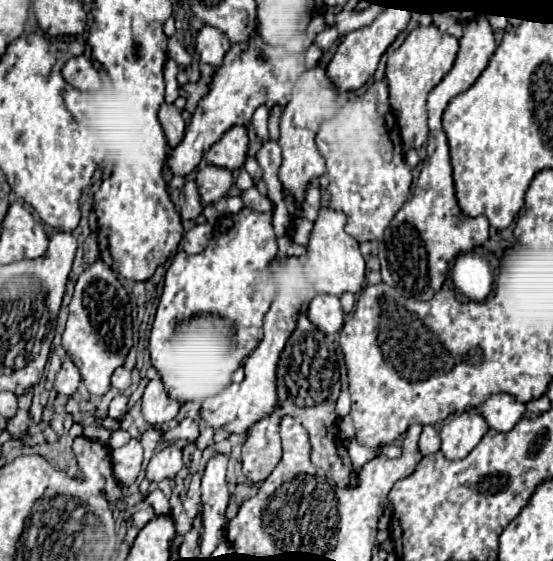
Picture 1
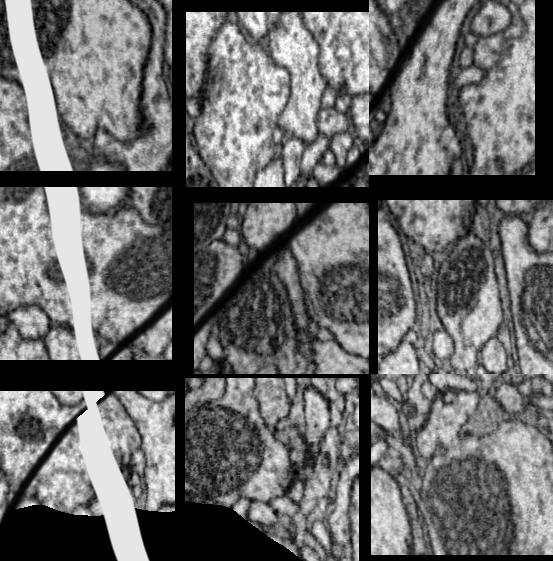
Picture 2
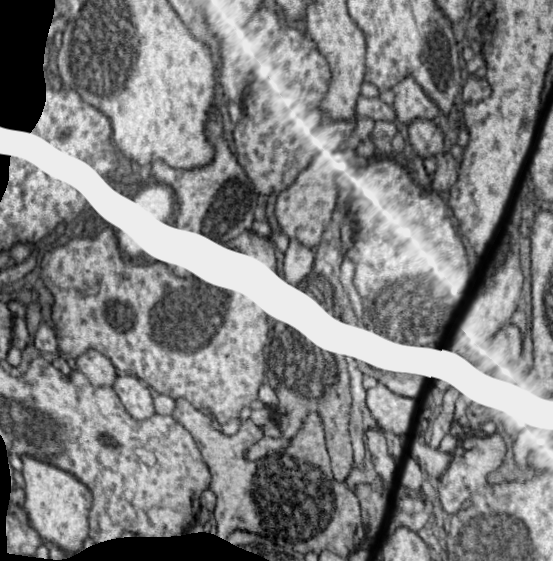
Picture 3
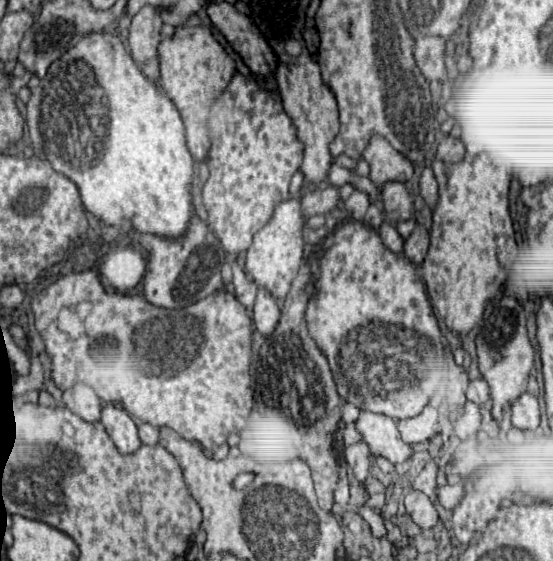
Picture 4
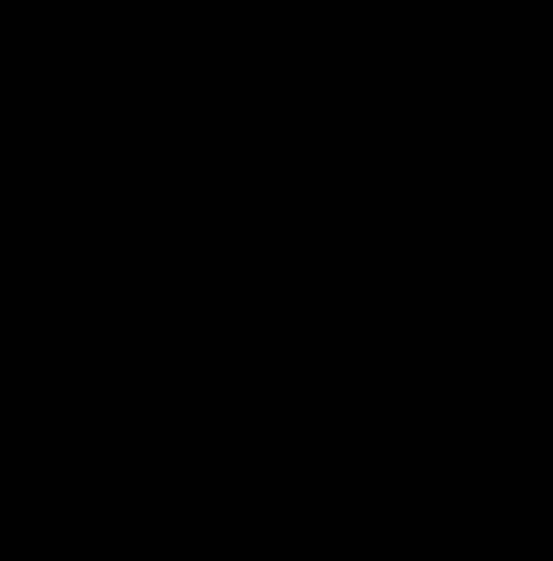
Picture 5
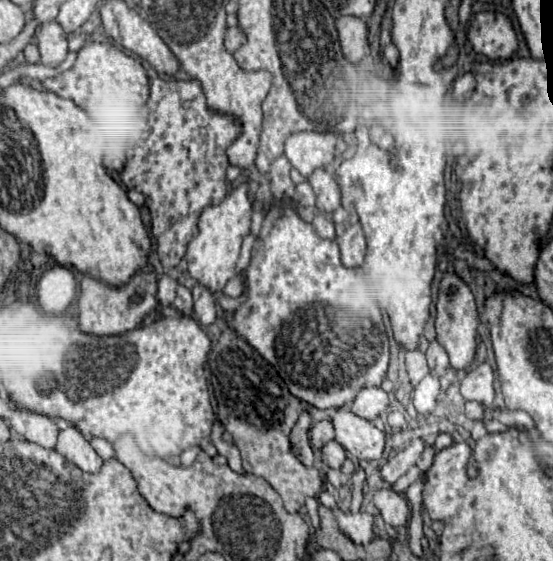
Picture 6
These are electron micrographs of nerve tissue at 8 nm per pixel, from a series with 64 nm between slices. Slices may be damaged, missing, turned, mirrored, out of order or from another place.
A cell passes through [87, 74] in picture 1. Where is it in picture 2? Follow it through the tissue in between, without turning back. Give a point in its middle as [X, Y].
[494, 17]

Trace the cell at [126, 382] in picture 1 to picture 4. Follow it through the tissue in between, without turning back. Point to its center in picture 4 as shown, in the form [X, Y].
[478, 394]

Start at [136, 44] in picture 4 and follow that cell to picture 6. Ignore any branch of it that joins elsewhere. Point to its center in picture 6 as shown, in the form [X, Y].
[53, 39]

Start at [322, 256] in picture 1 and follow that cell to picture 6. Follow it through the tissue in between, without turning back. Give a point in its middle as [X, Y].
[212, 258]

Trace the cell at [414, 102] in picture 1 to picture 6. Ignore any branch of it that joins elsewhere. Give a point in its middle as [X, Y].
[107, 84]

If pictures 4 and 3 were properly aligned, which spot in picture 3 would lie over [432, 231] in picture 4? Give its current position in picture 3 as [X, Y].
[460, 164]

